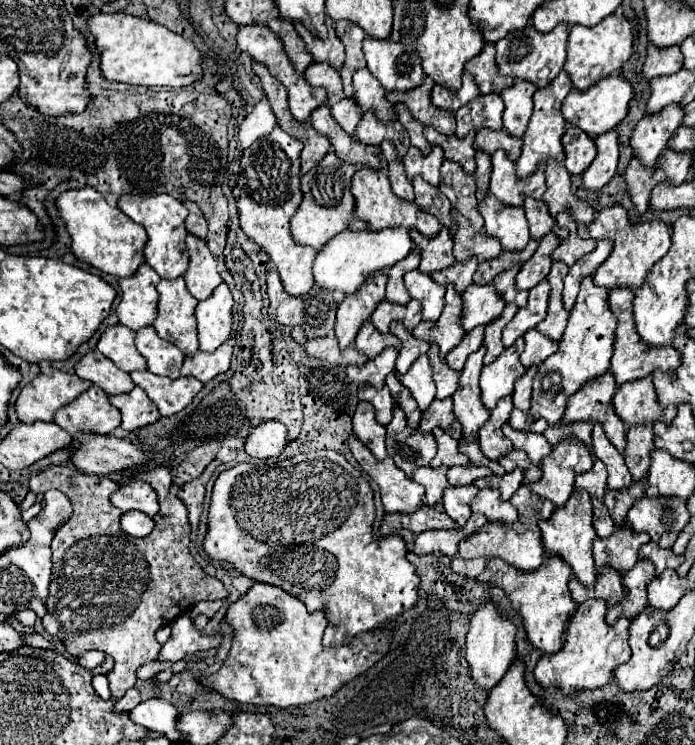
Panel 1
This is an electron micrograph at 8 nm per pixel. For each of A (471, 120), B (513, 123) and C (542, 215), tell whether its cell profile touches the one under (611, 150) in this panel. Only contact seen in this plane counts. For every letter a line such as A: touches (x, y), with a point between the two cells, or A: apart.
A: apart
B: apart
C: apart

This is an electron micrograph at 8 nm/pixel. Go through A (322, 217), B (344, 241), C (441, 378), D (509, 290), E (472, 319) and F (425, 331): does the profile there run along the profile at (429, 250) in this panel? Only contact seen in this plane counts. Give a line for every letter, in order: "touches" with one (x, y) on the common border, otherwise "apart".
A: apart
B: touches (411, 238)
C: apart
D: apart
E: apart
F: apart

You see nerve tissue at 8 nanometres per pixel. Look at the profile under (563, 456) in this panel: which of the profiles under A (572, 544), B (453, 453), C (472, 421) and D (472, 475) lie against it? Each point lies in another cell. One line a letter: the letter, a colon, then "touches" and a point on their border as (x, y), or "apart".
A: touches (567, 500)
B: apart
C: apart
D: apart

